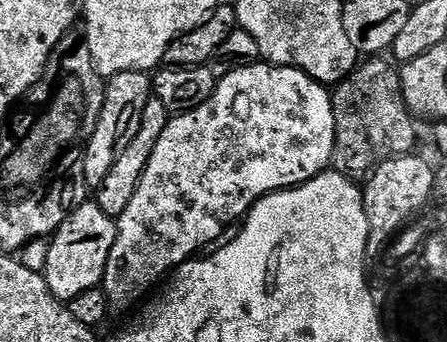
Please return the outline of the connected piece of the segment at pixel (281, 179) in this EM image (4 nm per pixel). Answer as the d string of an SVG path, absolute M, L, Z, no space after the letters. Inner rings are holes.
M256 63L218 78L213 95L201 107L168 120L161 139L157 139L157 147L153 147L153 155L149 155L149 167L145 167L129 207L117 218L117 239L113 251L109 251L109 263L101 282L108 306L112 310L133 308L168 274L200 251L214 246L234 221L242 222L255 202L328 172L334 156L331 93L308 73L284 65Z

